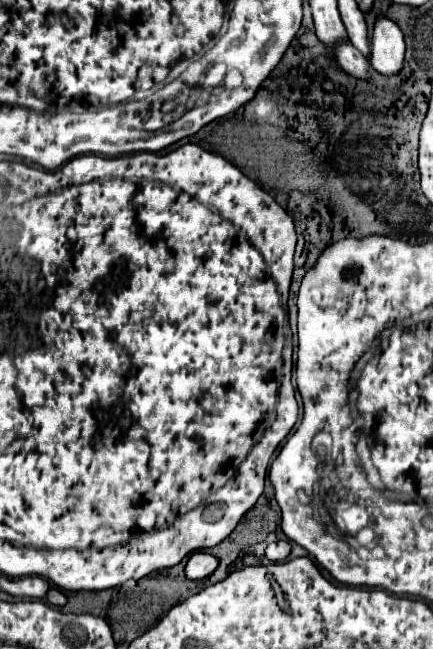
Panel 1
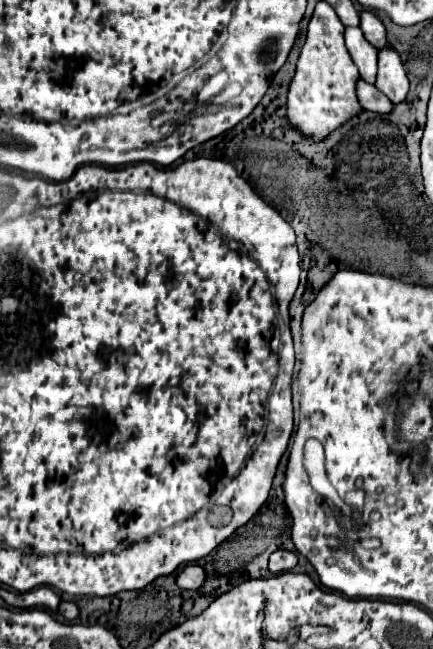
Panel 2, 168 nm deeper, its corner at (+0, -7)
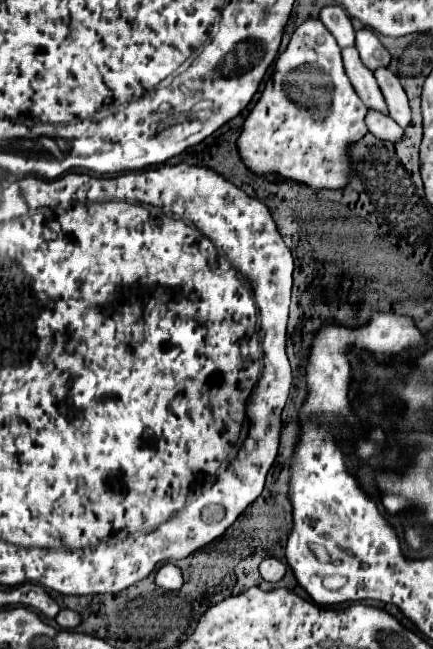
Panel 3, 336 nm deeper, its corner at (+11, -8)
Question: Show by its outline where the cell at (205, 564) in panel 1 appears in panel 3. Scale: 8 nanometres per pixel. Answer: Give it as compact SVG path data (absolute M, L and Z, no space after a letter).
M167 563L163 567L157 569L157 575L155 575L155 583L167 591L179 591L183 587L183 575L181 575L181 569L173 563Z

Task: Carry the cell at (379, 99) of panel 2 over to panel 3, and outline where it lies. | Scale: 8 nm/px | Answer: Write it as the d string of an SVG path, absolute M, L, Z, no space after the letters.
M367 109L365 123L367 123L367 129L383 141L393 141L395 143L403 137L403 129L391 117L387 117L383 113L377 113L373 109Z

